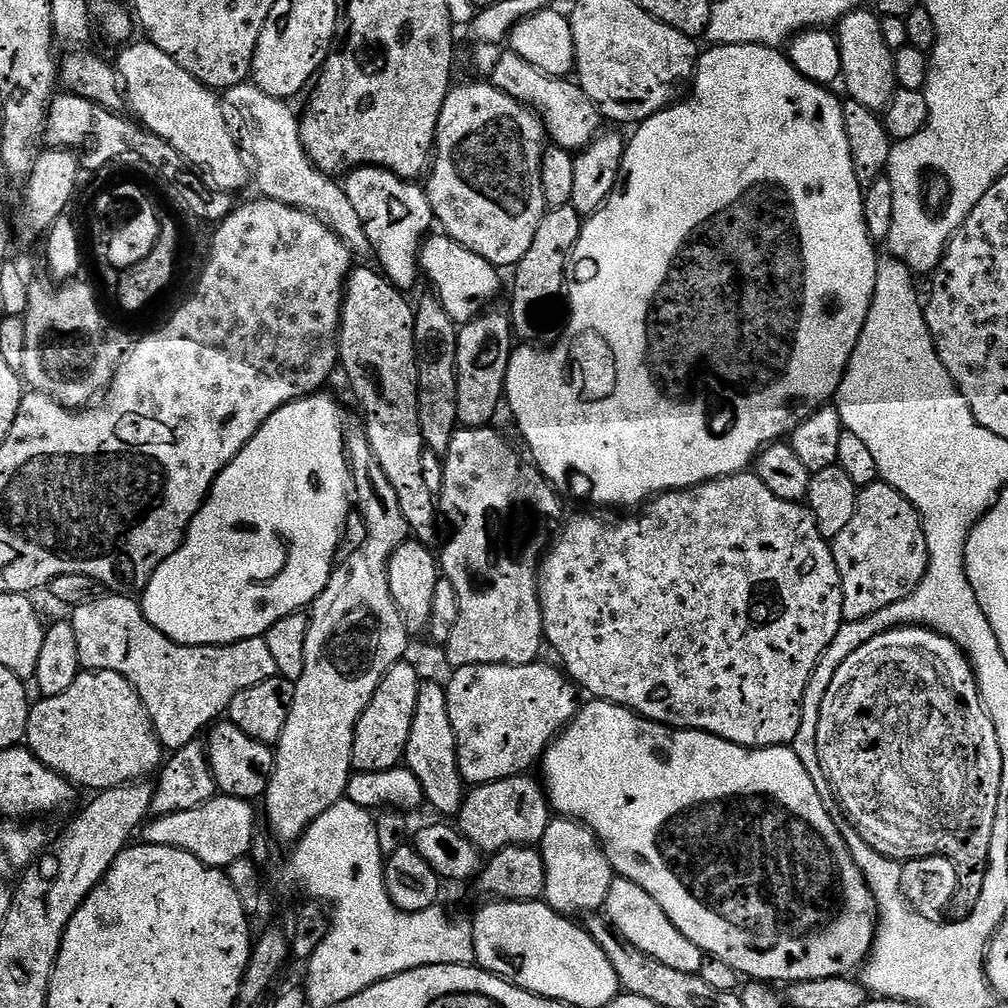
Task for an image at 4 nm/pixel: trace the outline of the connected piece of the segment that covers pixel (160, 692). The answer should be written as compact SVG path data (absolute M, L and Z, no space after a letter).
M100 594L96 599L71 609L70 622L74 626L74 638L78 638L78 658L81 669L94 672L110 670L114 674L122 674L122 678L130 681L152 719L156 736L169 753L193 743L199 737L196 735L200 731L201 735L205 729L217 723L227 713L234 694L277 675L270 646L266 646L263 636L239 640L236 644L207 648L175 644L145 618L143 607L137 601L135 604L132 599L128 594Z

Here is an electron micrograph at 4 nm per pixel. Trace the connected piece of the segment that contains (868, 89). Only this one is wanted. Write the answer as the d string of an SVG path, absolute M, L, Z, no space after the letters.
M857 10L844 17L838 25L842 84L848 87L847 95L851 99L873 110L887 109L892 95L898 91L894 54L890 46L886 46L886 38L882 38L880 22L881 17L875 11Z

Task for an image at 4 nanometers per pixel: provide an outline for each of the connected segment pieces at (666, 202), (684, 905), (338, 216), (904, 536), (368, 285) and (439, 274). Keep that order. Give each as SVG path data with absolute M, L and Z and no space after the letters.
M717 44L709 49L709 52L701 51L699 53L690 95L673 104L672 107L664 109L663 112L659 112L656 116L651 116L649 120L643 121L633 131L637 132L633 134L632 140L630 136L627 141L622 158L620 181L617 182L616 189L612 191L610 198L599 212L595 212L594 215L583 221L580 237L572 255L574 263L570 268L570 283L566 288L566 301L568 300L568 308L572 311L572 317L568 320L568 329L565 332L563 329L562 339L558 344L558 348L561 348L564 353L557 360L549 362L548 372L536 372L536 356L532 353L535 351L531 347L520 346L524 348L517 347L513 351L510 366L506 370L506 382L504 383L506 408L512 411L512 416L516 419L516 424L520 427L520 432L524 435L529 450L532 451L530 453L531 459L540 469L541 474L556 489L557 493L564 494L564 491L572 484L574 491L585 492L586 495L592 496L594 503L605 504L608 510L616 510L612 508L632 510L659 496L662 492L677 492L683 488L693 488L704 484L707 480L717 480L719 476L732 476L736 472L743 472L755 461L762 449L767 448L770 444L783 441L802 421L810 418L810 414L814 414L819 408L825 407L840 391L840 384L844 380L844 371L848 368L850 358L858 346L858 338L866 326L866 318L870 314L870 306L874 298L878 251L876 252L877 245L868 232L864 217L865 189L861 188L858 178L854 178L854 162L850 158L850 142L846 138L846 122L844 121L844 106L841 97L836 97L832 90L829 90L825 85L815 84L801 74L780 48L767 48L761 44Z
M593 699L592 704L588 704L579 709L577 714L567 728L548 745L548 749L544 751L542 757L542 765L544 764L543 783L546 785L546 795L549 805L553 809L556 808L561 817L570 820L579 820L581 824L592 829L592 833L604 845L604 853L610 862L613 873L617 877L634 882L638 886L642 886L642 890L646 890L646 894L650 894L650 898L654 898L654 902L658 902L658 906L662 906L662 910L666 914L666 918L670 918L670 922L674 922L674 926L683 936L690 938L690 942L694 942L694 946L701 948L709 956L717 956L722 958L722 962L726 962L726 966L733 968L736 973L744 978L753 978L758 982L777 982L781 980L781 985L787 986L797 984L803 980L817 980L818 978L834 978L835 976L848 976L861 965L861 962L867 957L872 950L872 941L876 938L876 899L872 897L870 886L866 882L866 878L862 874L862 870L858 870L858 862L854 862L854 858L850 854L850 850L846 846L846 842L842 838L842 834L838 830L833 813L828 813L825 797L818 794L818 790L814 786L814 782L810 778L810 774L806 774L806 766L802 766L802 762L797 758L791 747L781 746L779 748L743 748L737 744L726 742L717 736L711 736L708 732L694 732L691 730L677 730L670 728L666 724L658 724L654 720L646 720L643 716L637 716L628 708L624 708L621 704L611 704L605 700Z
M251 82L227 89L226 104L229 109L237 108L244 115L244 120L252 131L250 160L254 165L254 184L260 187L259 195L319 216L332 231L339 234L353 253L367 253L368 239L362 226L362 218L358 218L354 206L350 206L350 198L346 198L343 187L333 177L319 172L312 165L312 159L302 146L300 121L297 113L292 113L293 105L266 94Z
M877 482L859 489L854 518L831 541L832 557L840 575L842 586L842 610L845 621L861 620L883 608L899 605L915 592L928 572L928 547L924 537L924 525L916 507L902 493L889 484Z
M353 267L344 290L344 305L340 315L340 358L342 372L352 383L352 392L360 403L364 415L362 427L368 435L374 458L390 478L390 486L398 494L398 506L402 506L402 518L406 518L411 535L421 544L435 545L436 516L438 520L438 497L430 494L426 481L422 479L422 454L426 451L420 419L418 418L418 366L416 365L416 343L414 342L414 322L416 313L413 305L408 305L409 297L395 288L382 271L372 268Z
M436 235L425 239L420 249L420 270L426 280L436 287L435 295L446 314L450 314L455 324L463 326L481 315L491 305L488 303L499 294L501 273L486 262L486 258L478 258L478 254L466 250L466 246L454 242L449 236Z

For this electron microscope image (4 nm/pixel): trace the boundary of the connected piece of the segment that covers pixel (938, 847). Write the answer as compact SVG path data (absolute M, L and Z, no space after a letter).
M901 626L891 628L888 632L870 638L834 674L826 694L822 698L822 706L818 714L818 730L816 731L818 746L818 762L822 766L822 774L826 774L831 795L836 795L840 803L839 811L848 817L848 821L860 831L864 841L875 850L891 860L905 862L922 859L926 856L940 855L950 859L957 868L965 872L983 869L989 863L993 851L992 835L996 832L996 815L1000 812L1002 793L1002 770L1006 762L1000 749L1000 735L994 730L994 722L990 713L984 709L984 701L980 698L980 689L976 687L976 674L968 662L967 656L961 652L949 636L933 632L923 626Z

